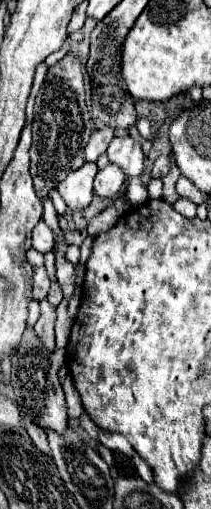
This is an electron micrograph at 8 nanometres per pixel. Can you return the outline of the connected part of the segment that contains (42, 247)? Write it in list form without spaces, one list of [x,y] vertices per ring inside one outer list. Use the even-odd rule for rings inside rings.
[[[40,220],[36,224],[32,236],[34,236],[34,250],[38,250],[42,254],[46,254],[54,244],[54,232],[48,228],[48,224],[44,220]]]

